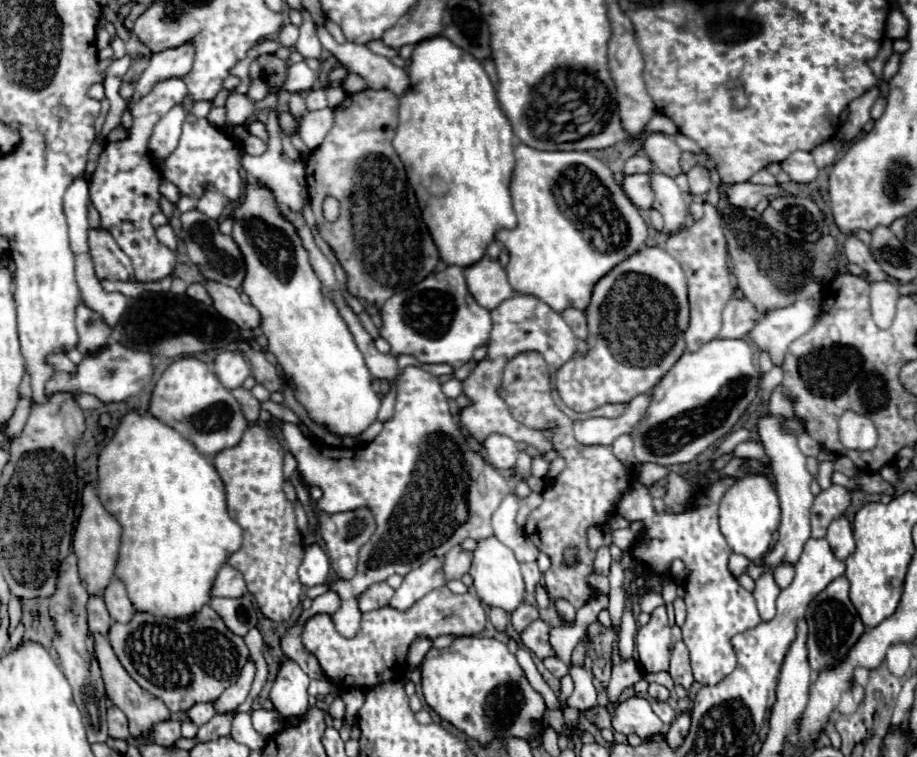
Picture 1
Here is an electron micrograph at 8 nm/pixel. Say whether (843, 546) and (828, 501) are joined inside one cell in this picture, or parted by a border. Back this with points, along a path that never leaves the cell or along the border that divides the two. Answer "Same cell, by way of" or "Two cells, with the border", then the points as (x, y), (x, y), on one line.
Two cells, with the border (825, 538), (828, 527), (832, 524), (832, 521), (835, 521), (836, 519), (839, 519), (840, 517), (843, 517), (845, 515), (848, 515)

